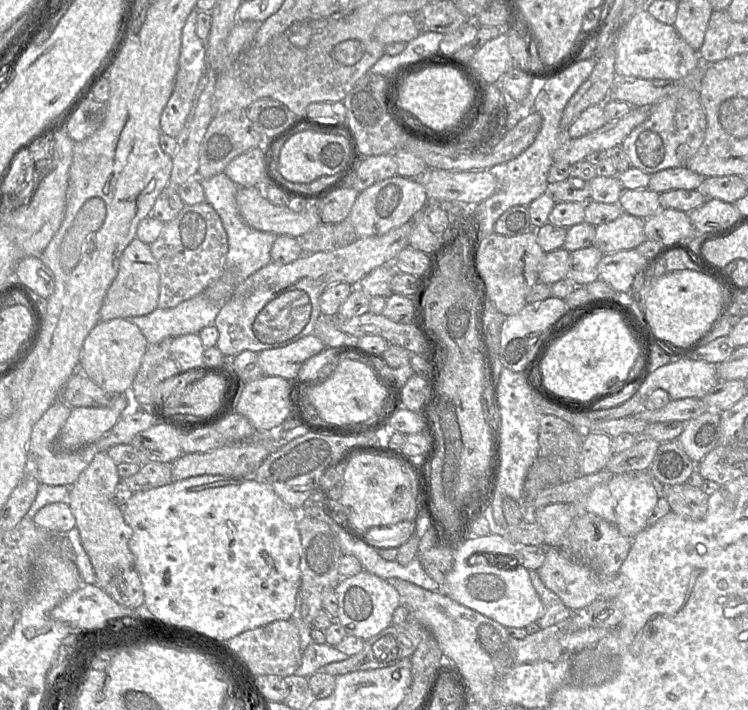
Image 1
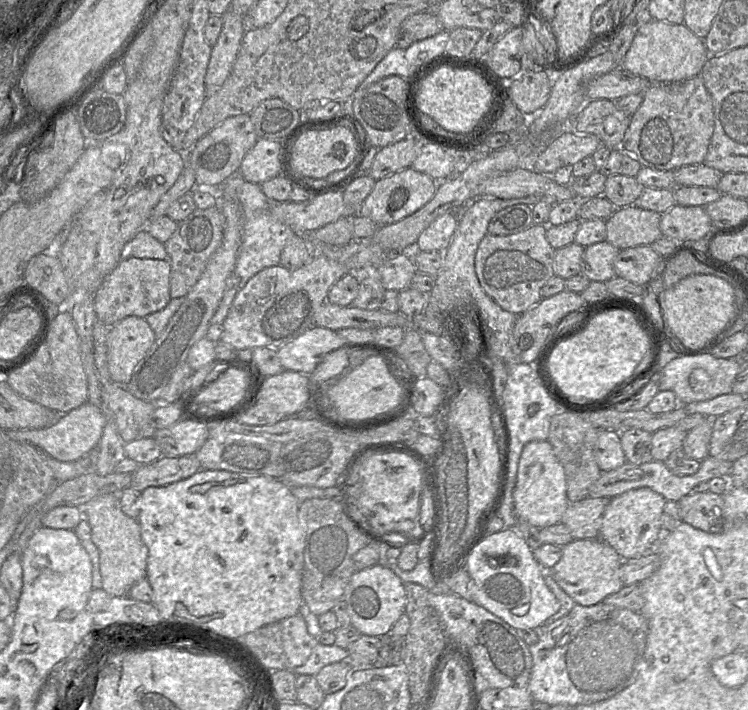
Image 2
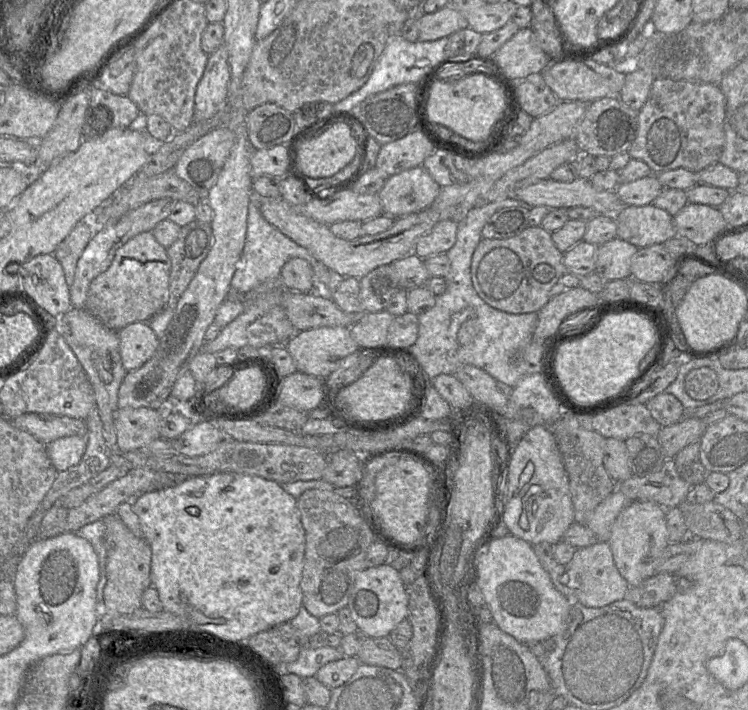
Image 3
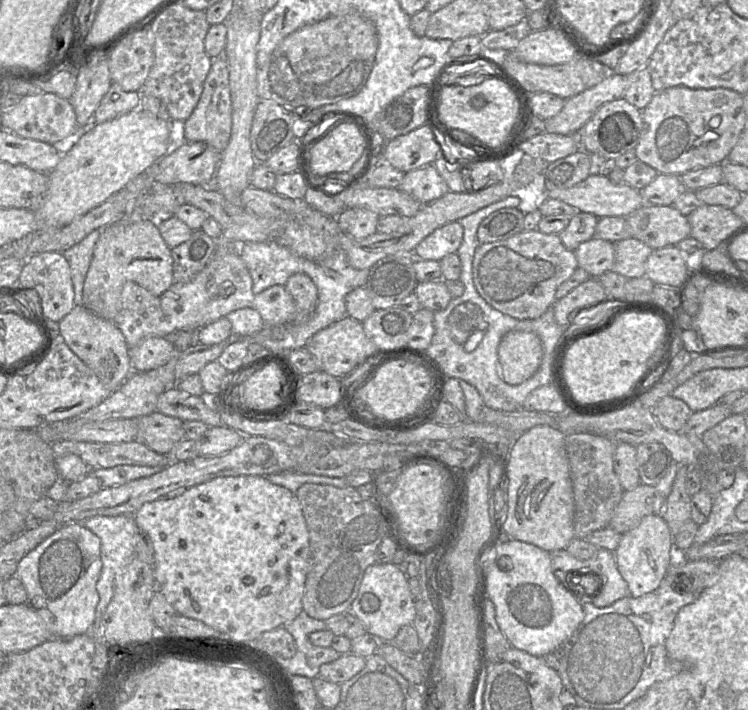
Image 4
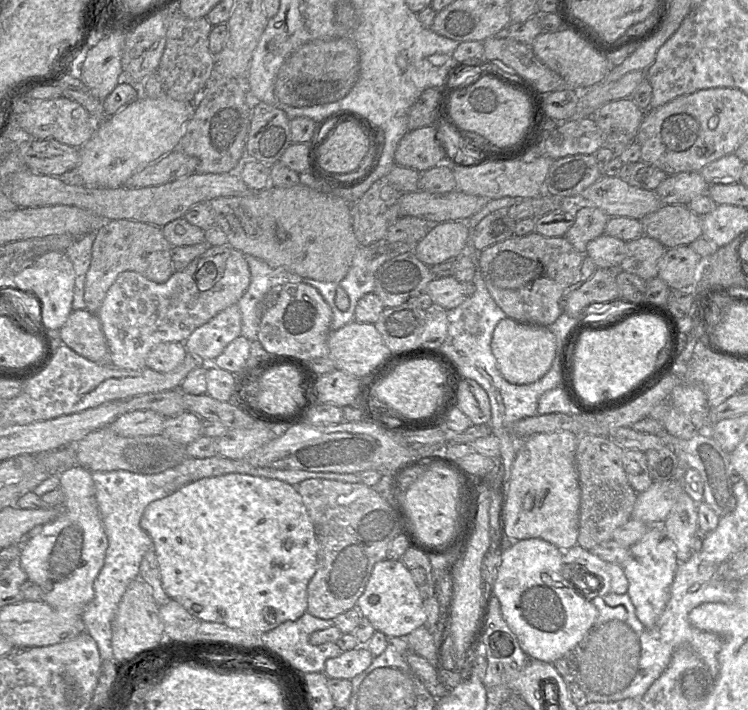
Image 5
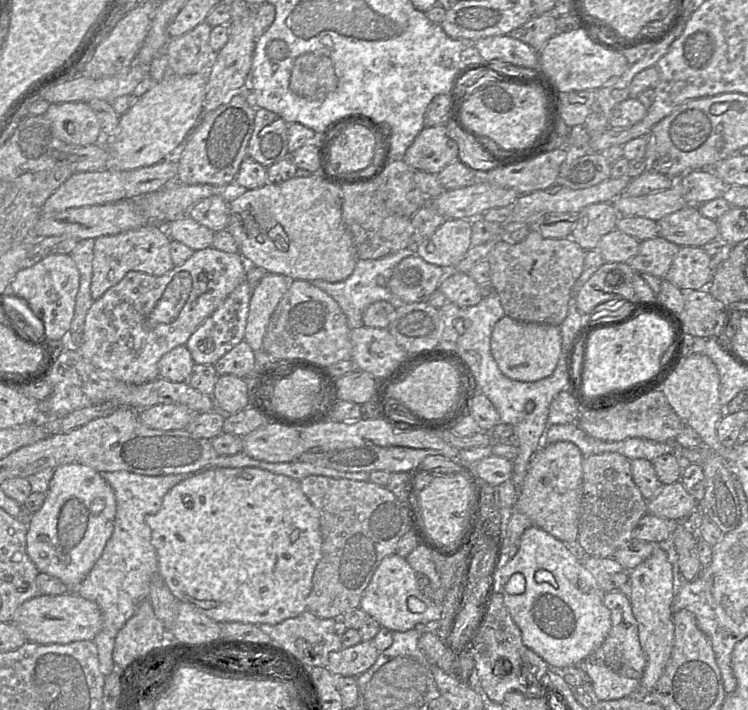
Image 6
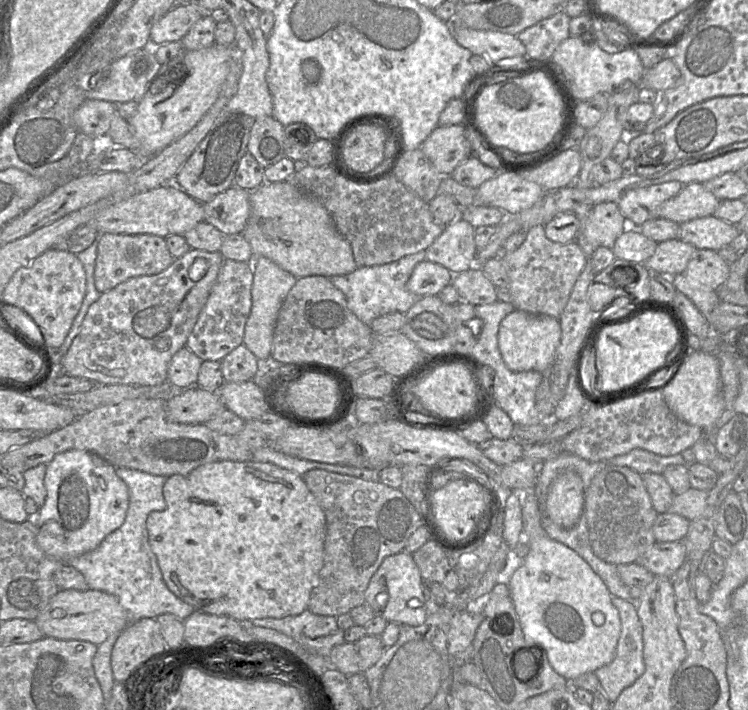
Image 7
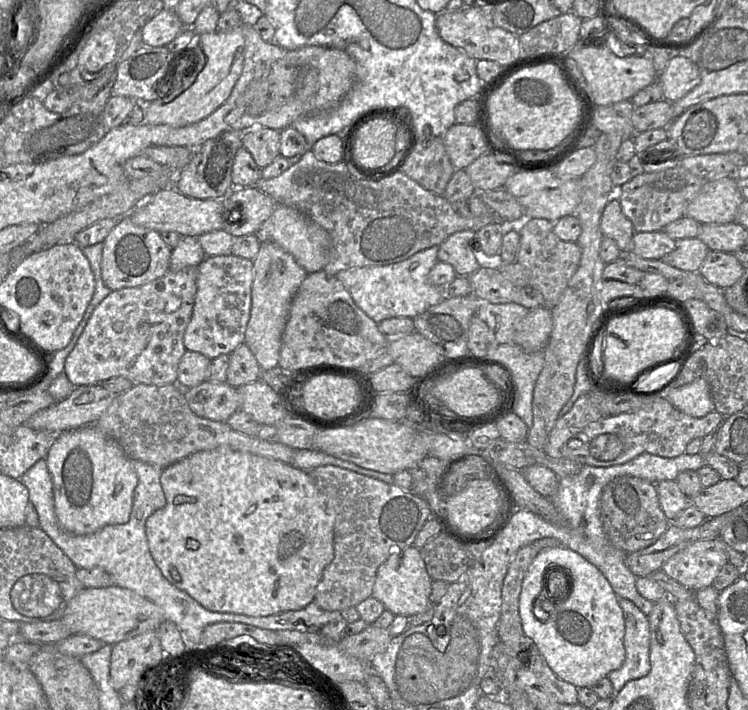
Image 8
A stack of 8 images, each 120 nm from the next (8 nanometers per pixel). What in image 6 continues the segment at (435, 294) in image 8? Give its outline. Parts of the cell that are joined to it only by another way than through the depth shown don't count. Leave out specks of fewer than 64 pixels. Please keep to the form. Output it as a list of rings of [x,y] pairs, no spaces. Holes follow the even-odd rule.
[[[408,247],[379,259],[358,259],[354,271],[344,281],[330,283],[324,280],[313,280],[309,282],[326,292],[339,304],[352,330],[364,326],[362,316],[369,305],[381,300],[394,302],[394,296],[389,288],[391,275],[400,261],[413,255],[416,255],[414,247]]]

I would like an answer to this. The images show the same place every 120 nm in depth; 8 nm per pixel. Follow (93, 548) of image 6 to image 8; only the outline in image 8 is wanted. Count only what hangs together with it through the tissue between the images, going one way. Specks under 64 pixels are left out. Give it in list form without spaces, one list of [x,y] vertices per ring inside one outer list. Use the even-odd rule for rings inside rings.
[[[93,425],[66,430],[58,433],[46,461],[53,483],[55,513],[63,529],[76,535],[85,535],[97,532],[107,525],[125,524],[129,521],[138,476],[133,460],[114,439]]]

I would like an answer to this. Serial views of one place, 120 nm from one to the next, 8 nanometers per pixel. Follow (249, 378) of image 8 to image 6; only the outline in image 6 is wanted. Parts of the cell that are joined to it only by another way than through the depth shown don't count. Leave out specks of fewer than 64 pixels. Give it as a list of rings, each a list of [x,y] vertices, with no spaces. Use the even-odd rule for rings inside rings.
[[[242,340],[222,356],[214,364],[214,367],[219,376],[234,375],[239,378],[246,378],[253,370],[254,364],[254,351],[245,340]]]

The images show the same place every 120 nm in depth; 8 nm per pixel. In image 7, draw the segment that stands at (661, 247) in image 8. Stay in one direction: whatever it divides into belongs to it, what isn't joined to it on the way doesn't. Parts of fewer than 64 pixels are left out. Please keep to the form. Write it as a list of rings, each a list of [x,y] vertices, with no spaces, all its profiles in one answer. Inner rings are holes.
[[[635,227],[628,228],[616,239],[612,251],[616,258],[645,263],[655,252],[657,244]]]

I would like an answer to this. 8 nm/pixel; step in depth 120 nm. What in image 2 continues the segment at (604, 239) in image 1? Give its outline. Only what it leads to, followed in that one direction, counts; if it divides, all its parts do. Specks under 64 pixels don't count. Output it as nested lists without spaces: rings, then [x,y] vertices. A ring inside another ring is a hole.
[[[630,205],[616,208],[606,220],[606,241],[619,250],[650,246],[662,237],[661,214]]]

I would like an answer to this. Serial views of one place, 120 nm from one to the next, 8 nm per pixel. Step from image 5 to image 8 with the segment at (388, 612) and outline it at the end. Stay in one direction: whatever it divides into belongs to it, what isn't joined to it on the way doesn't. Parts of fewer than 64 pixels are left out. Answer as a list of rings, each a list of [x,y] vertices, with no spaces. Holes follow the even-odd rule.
[[[409,546],[393,551],[379,566],[372,596],[381,601],[385,609],[396,615],[412,616],[432,608],[429,603],[433,580],[427,573],[419,548]]]

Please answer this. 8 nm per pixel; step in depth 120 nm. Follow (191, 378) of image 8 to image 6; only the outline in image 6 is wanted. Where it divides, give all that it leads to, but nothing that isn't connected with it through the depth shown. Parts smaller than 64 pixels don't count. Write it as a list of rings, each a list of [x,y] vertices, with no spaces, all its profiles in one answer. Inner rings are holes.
[[[186,345],[177,346],[160,359],[159,377],[172,382],[187,382],[195,362]]]

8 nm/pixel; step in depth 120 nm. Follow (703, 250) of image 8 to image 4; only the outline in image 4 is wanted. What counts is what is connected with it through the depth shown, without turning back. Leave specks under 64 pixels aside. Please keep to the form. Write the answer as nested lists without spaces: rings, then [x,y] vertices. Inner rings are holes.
[[[633,237],[615,242],[612,270],[627,278],[643,277],[646,261],[652,252],[651,247]]]

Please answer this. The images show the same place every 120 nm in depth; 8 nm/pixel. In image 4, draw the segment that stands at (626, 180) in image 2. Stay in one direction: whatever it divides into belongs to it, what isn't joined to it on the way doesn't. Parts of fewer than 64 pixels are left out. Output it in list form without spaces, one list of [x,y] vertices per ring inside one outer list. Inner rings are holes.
[[[659,173],[640,193],[644,204],[672,206],[685,190],[679,176]]]

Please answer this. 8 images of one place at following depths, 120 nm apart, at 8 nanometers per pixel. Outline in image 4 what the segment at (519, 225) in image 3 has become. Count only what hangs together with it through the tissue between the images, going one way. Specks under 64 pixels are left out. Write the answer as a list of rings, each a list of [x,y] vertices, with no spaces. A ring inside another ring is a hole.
[[[502,208],[485,218],[477,230],[479,244],[506,240],[523,231],[524,212],[518,208]]]

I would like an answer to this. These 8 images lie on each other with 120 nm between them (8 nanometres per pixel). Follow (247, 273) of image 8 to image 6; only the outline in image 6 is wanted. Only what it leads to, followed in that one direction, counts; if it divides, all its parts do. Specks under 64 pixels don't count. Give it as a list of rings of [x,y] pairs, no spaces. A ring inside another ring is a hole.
[[[245,280],[190,336],[186,346],[196,364],[214,365],[222,356],[244,340],[250,300],[251,287]]]

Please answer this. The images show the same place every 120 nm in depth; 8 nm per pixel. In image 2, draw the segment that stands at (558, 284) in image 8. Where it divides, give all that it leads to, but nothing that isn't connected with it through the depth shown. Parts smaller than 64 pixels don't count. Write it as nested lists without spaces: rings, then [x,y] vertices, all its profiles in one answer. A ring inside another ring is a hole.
[[[533,225],[525,231],[508,235],[487,234],[479,243],[474,267],[484,290],[503,310],[520,315],[541,300],[540,290],[554,275],[555,250],[546,237],[546,225]]]

